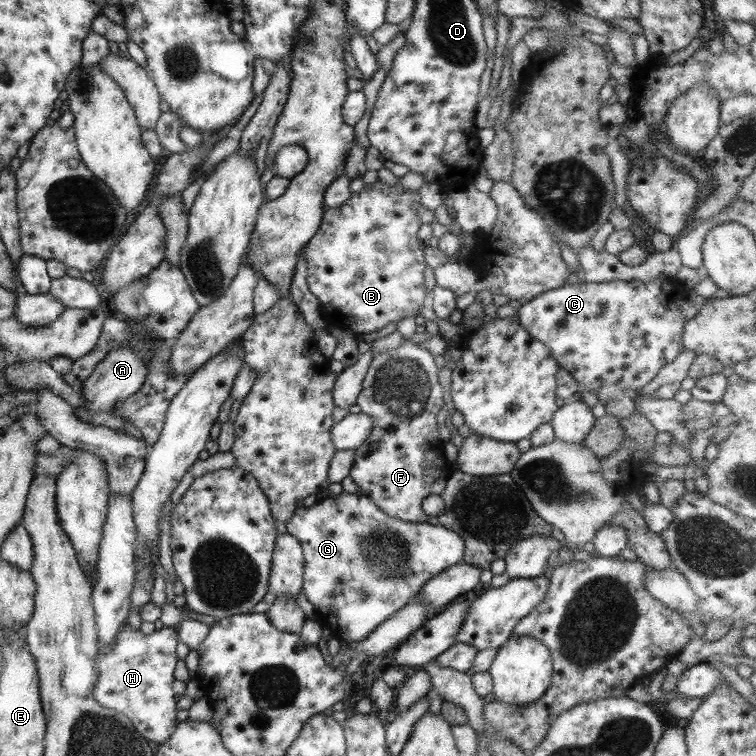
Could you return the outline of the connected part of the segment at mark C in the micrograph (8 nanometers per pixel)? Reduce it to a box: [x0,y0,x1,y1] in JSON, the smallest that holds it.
[515,277,687,399]

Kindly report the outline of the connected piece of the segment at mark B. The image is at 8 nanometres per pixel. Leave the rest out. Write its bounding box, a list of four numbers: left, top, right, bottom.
[302,180,426,334]

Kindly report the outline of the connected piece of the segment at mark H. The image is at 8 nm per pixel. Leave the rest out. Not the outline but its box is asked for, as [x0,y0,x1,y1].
[93,624,179,745]

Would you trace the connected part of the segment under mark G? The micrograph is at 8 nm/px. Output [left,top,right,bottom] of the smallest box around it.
[284,491,464,644]

